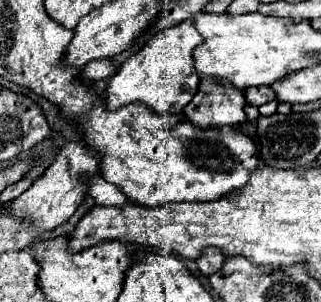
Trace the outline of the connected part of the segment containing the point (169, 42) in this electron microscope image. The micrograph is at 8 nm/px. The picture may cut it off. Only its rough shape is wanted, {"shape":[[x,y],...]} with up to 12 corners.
{"shape":[[193,19],[157,33],[109,79],[105,107],[181,113],[199,87]]}

